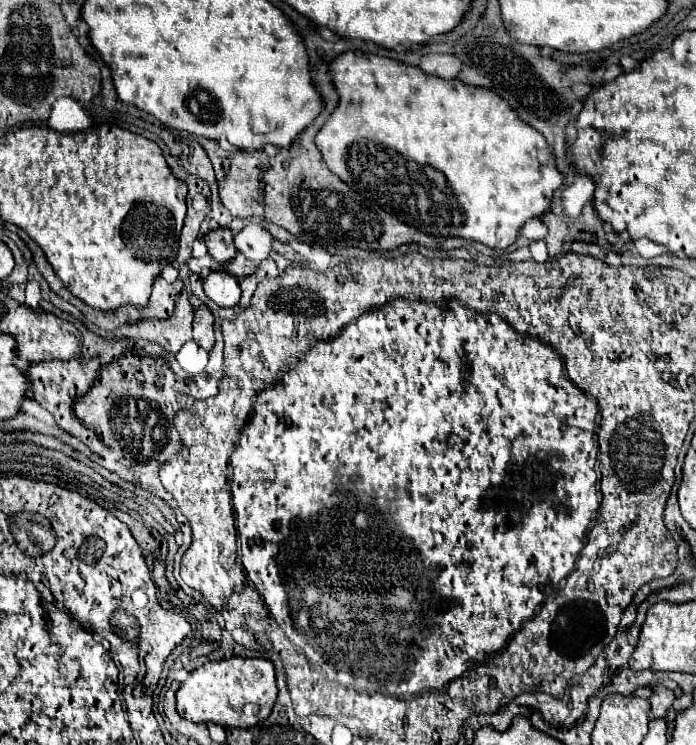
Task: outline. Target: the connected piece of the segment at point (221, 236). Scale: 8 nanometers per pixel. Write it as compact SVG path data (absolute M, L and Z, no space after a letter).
M229 228L211 230L211 232L205 236L205 242L207 242L209 254L211 254L219 264L227 264L227 262L233 260L235 254L237 254L235 244L233 244L233 234L231 234Z

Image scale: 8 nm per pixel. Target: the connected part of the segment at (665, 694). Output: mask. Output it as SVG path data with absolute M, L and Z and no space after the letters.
M653 686L653 694L649 698L651 704L651 712L649 718L665 718L667 708L673 704L675 694L671 690L667 690L665 686Z

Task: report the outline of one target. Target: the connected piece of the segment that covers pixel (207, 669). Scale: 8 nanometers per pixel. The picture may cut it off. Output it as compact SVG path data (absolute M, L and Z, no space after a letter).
M241 658L207 662L193 670L177 690L177 710L189 722L213 722L219 726L251 728L271 714L277 700L275 670L267 658Z

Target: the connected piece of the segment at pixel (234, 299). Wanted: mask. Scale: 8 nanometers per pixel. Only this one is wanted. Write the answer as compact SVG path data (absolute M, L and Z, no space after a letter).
M211 272L207 278L203 278L203 290L217 306L231 308L237 306L241 298L239 282L227 272Z

